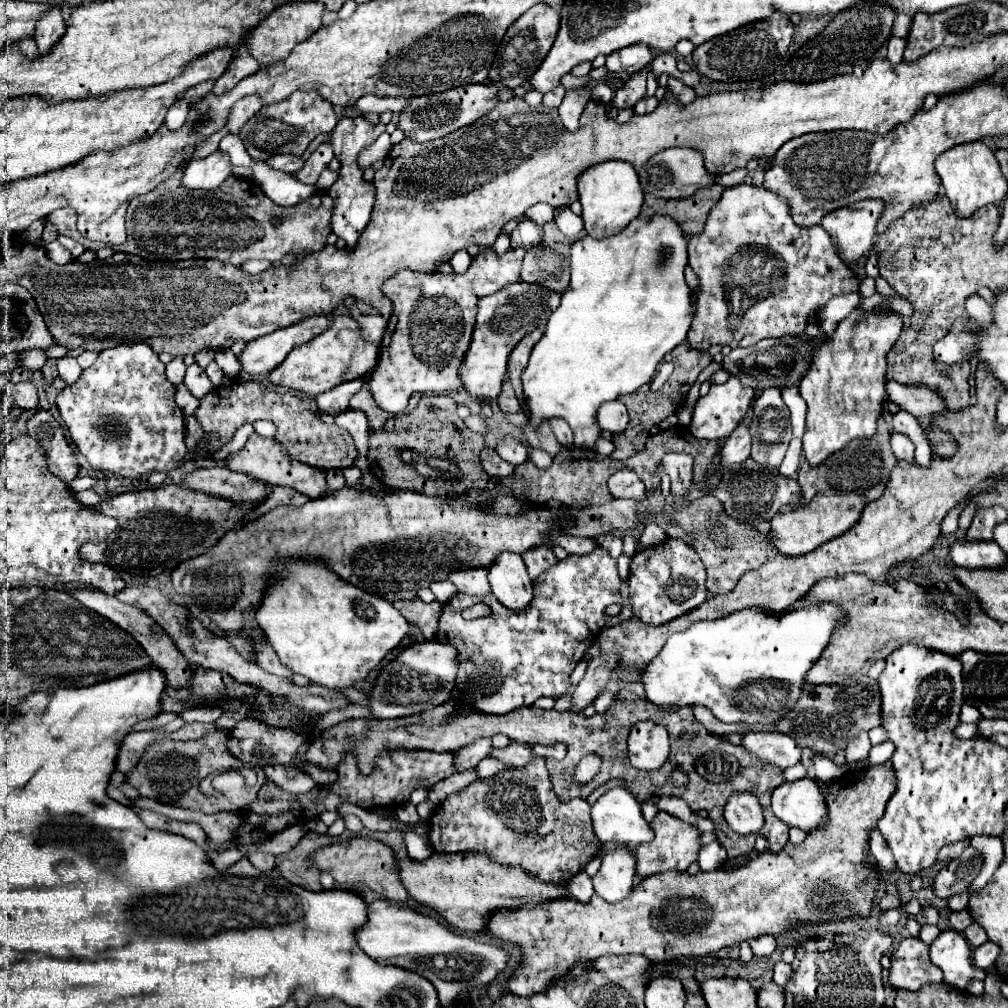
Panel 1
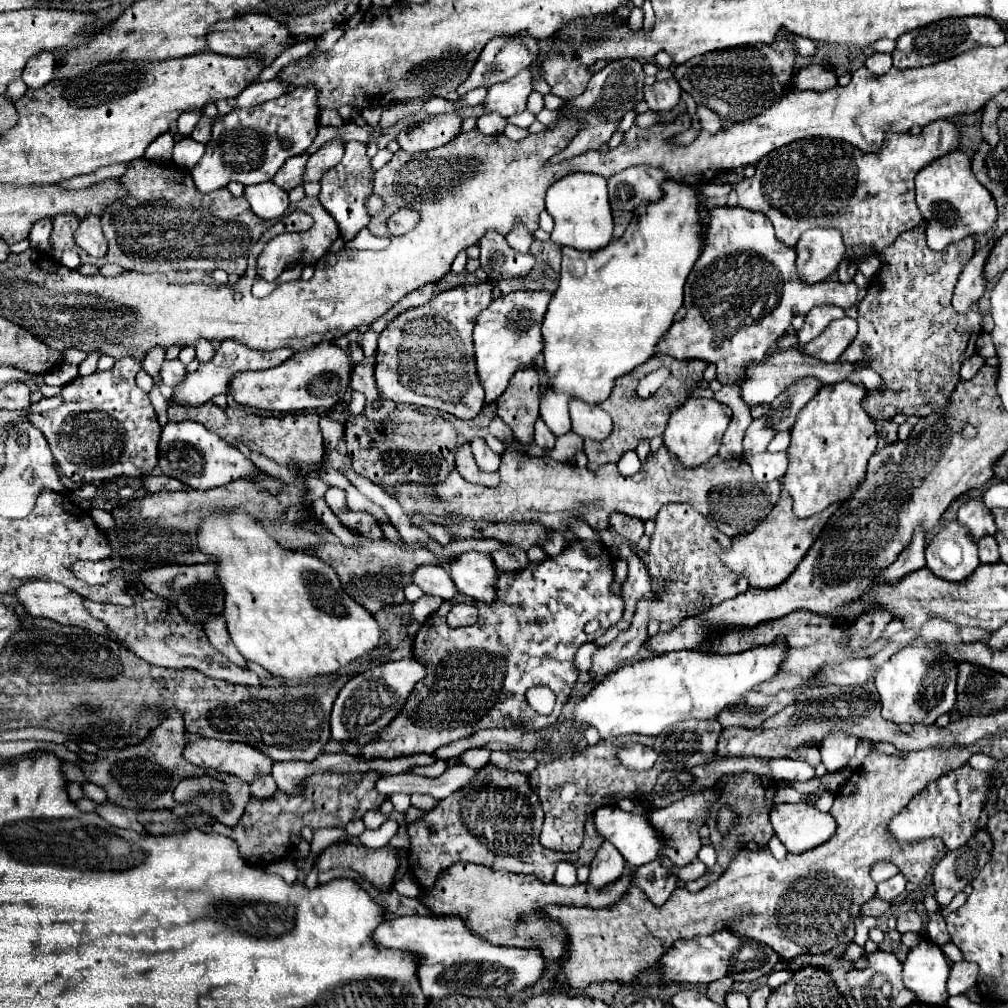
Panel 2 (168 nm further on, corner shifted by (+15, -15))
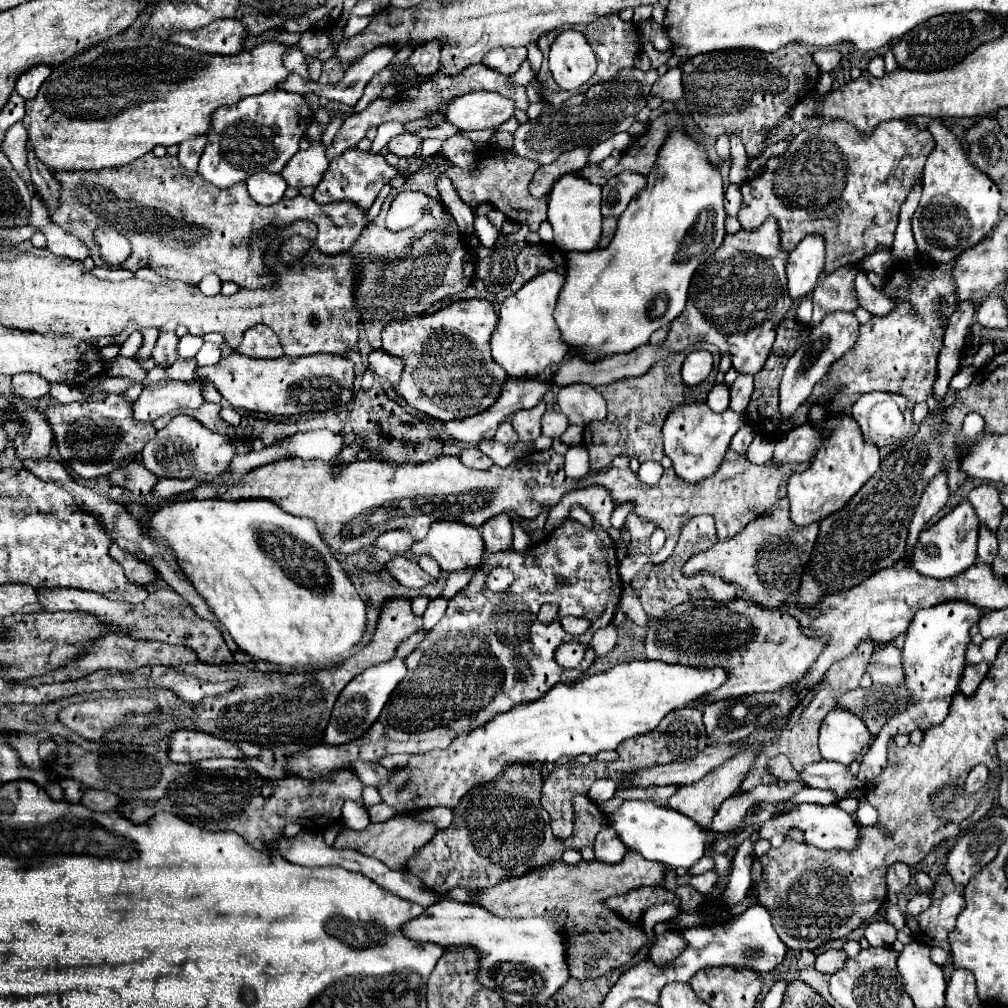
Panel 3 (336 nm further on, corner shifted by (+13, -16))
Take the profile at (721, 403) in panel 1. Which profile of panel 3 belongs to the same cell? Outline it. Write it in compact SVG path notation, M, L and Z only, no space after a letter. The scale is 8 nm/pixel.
M691 402L691 404L679 404L675 406L663 424L663 446L665 456L673 462L673 470L679 478L683 478L689 484L697 484L709 476L713 476L729 448L729 442L733 434L741 428L743 418L729 408L723 414L713 412L703 402Z

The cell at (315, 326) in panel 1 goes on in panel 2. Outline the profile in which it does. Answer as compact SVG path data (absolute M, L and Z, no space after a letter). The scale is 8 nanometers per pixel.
M223 341L217 349L215 357L209 363L203 363L195 373L187 373L181 383L177 383L173 397L169 403L179 403L185 407L199 407L201 403L207 403L219 393L229 393L229 379L239 371L259 371L259 369L271 369L283 363L293 355L291 349L273 349L273 351L249 351L249 347L241 347L241 343Z

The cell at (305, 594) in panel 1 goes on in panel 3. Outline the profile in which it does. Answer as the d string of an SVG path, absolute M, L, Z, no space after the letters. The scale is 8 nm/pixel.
M189 500L189 502L163 504L149 518L149 534L155 536L161 542L167 542L173 548L173 554L175 554L181 570L191 578L197 592L201 592L201 596L205 596L207 604L211 606L211 610L215 612L215 616L225 626L225 630L231 634L231 638L235 640L235 644L239 646L239 650L243 654L249 654L253 658L259 658L259 660L265 660L265 662L271 662L271 664L279 664L279 666L285 666L285 668L299 668L299 666L309 666L309 664L321 666L327 660L333 660L333 658L353 650L361 642L361 636L365 634L367 606L359 598L355 586L351 584L343 566L337 562L331 548L327 548L327 544L323 544L323 540L321 540L321 536L315 528L315 522L307 520L307 518L287 516L287 512L283 512L281 508L275 508L275 504L271 504L271 500L239 500L239 502Z

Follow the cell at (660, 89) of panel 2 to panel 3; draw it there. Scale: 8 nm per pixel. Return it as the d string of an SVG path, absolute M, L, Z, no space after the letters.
M679 68L667 70L665 76L661 76L651 90L653 96L659 96L661 100L671 100L677 102L683 96L683 86L681 86L681 72Z

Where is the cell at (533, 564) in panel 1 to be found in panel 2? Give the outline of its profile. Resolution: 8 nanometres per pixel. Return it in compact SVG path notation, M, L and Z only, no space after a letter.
M503 543L501 549L491 553L491 559L499 571L517 571L517 569L523 569L529 565L525 551L521 551L519 547L513 547L511 543L509 545Z

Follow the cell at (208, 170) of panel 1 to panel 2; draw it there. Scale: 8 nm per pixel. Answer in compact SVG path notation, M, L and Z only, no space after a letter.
M313 85L297 87L249 109L231 109L227 115L217 115L213 119L211 141L205 145L205 155L191 171L197 189L211 193L227 187L231 181L243 185L271 181L287 159L307 151L317 135L317 117L317 91Z

